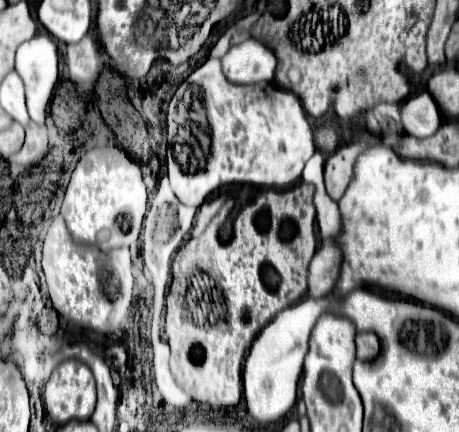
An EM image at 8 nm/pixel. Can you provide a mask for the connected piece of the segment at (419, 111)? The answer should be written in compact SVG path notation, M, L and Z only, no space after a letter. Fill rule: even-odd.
M427 90L408 98L408 102L404 104L402 120L406 132L412 136L426 138L436 132L436 128L440 126L440 114L436 102L432 100ZM418 126L426 126L426 128L418 128Z

